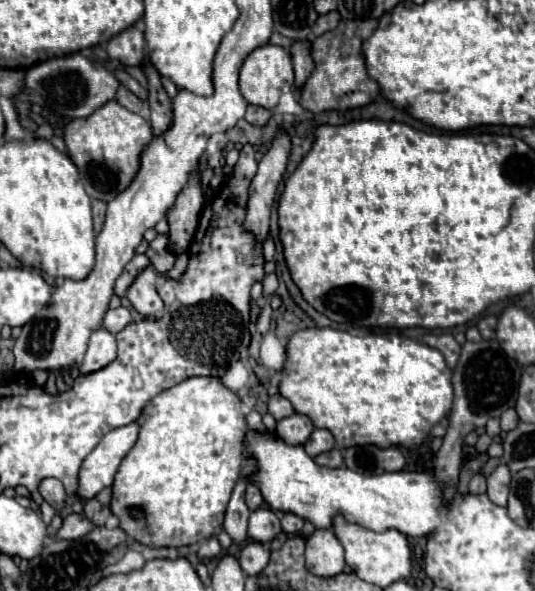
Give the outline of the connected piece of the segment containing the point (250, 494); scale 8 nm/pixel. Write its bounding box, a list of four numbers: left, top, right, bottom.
[245,485,263,511]

